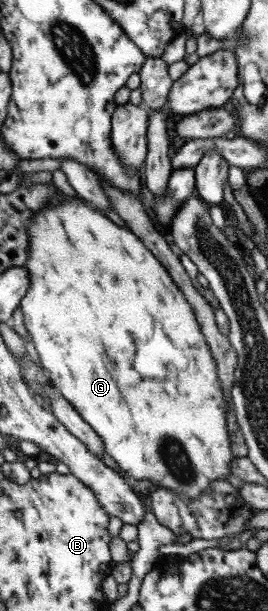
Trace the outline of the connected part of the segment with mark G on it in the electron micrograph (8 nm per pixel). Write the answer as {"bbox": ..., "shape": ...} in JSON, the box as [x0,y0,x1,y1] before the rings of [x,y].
{"bbox":[20,195,235,500],"shape":[[[79,195],[77,198],[71,197],[70,199],[67,199],[66,203],[61,203],[59,206],[51,205],[50,207],[45,207],[42,211],[37,212],[37,215],[34,216],[34,220],[30,226],[30,254],[26,262],[26,267],[29,269],[31,282],[30,289],[23,297],[22,305],[20,306],[20,310],[23,314],[23,322],[25,322],[25,327],[33,340],[41,363],[44,368],[48,370],[50,379],[56,387],[56,390],[77,409],[77,412],[79,412],[79,414],[91,425],[91,428],[97,432],[97,436],[101,436],[106,453],[115,460],[121,470],[126,472],[128,476],[133,477],[133,479],[149,480],[153,483],[154,489],[167,488],[167,490],[173,490],[175,494],[179,494],[179,496],[183,496],[183,498],[187,498],[187,500],[199,500],[199,496],[205,495],[207,491],[211,490],[213,484],[218,483],[219,480],[226,480],[234,483],[234,474],[233,471],[231,471],[231,466],[233,466],[235,461],[233,461],[233,452],[231,452],[231,438],[229,438],[229,432],[227,432],[228,406],[222,387],[222,380],[218,373],[218,363],[215,360],[214,353],[207,342],[205,334],[203,334],[202,325],[198,320],[193,305],[187,300],[186,293],[184,293],[174,281],[174,277],[170,275],[170,271],[166,268],[166,265],[155,256],[154,252],[151,252],[150,248],[147,248],[147,245],[141,240],[141,238],[139,238],[139,236],[135,236],[135,234],[127,227],[122,228],[119,224],[115,224],[113,220],[110,220],[105,214],[102,214],[101,211],[98,211],[98,209],[93,210],[91,204],[89,206],[89,202],[86,203]]]}

